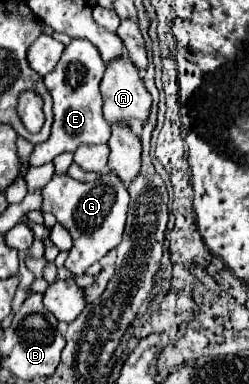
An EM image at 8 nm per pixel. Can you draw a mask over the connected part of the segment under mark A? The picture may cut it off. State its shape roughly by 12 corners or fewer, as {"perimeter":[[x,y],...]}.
{"perimeter":[[123,57],[101,81],[109,125],[145,125],[151,95],[135,65]]}

